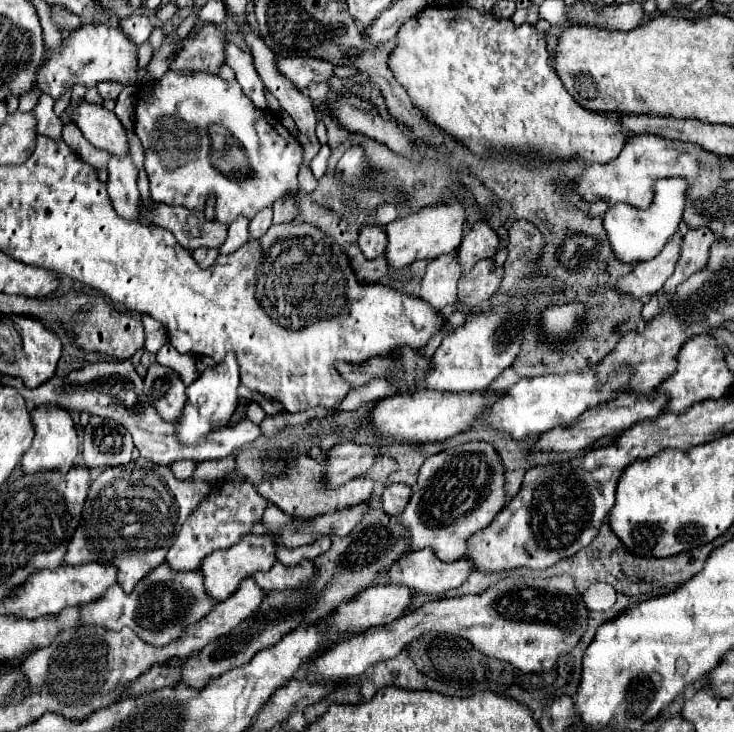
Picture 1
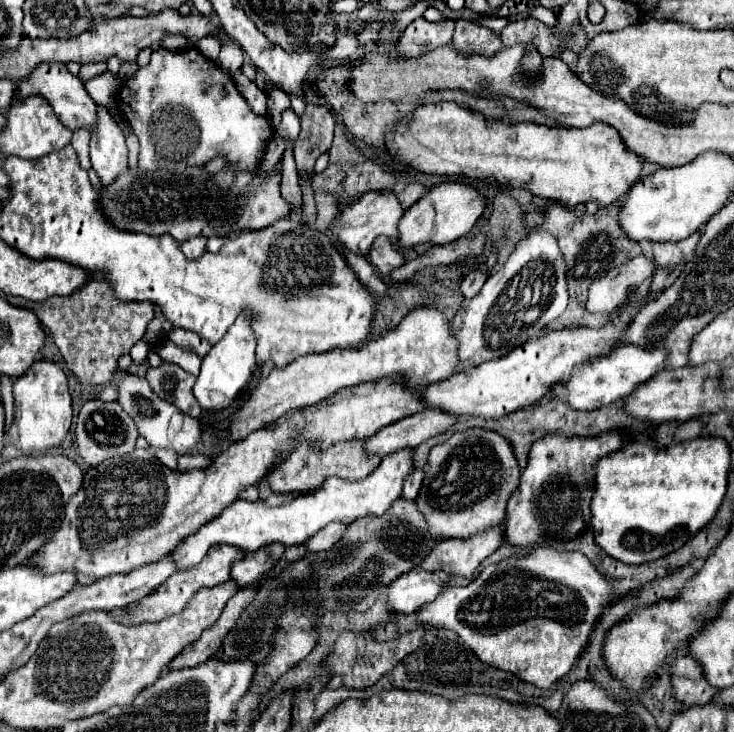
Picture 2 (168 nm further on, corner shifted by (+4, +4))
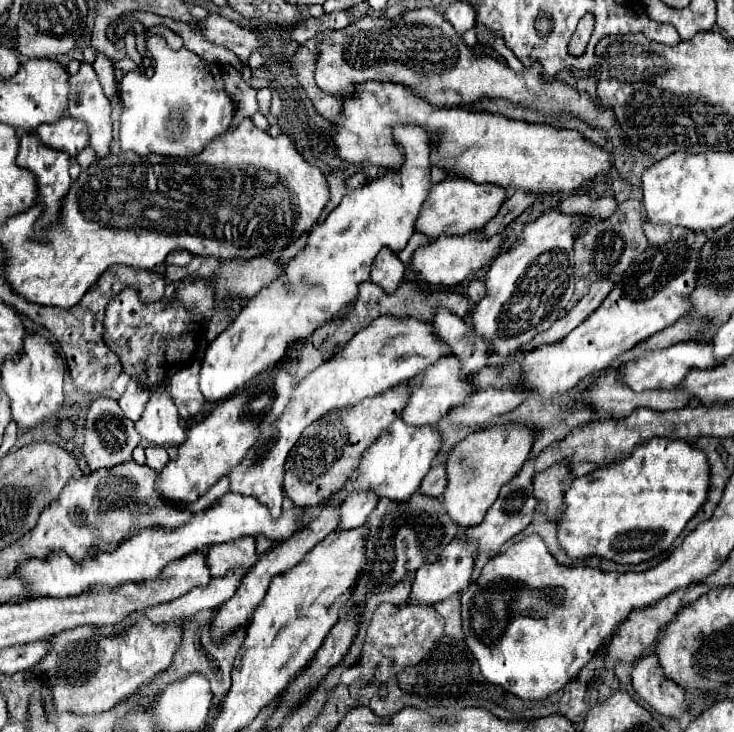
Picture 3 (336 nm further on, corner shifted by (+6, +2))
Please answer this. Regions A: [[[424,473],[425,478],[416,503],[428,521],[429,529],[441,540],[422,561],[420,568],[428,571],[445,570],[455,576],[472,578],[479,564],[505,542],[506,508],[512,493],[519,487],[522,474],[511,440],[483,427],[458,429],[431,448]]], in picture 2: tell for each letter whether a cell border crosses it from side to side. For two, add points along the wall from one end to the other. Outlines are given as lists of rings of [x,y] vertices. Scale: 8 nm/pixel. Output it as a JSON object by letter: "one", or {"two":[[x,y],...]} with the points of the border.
{"A":{"two":[[503,520],[492,526],[485,527],[470,536],[443,537],[441,539]]}}

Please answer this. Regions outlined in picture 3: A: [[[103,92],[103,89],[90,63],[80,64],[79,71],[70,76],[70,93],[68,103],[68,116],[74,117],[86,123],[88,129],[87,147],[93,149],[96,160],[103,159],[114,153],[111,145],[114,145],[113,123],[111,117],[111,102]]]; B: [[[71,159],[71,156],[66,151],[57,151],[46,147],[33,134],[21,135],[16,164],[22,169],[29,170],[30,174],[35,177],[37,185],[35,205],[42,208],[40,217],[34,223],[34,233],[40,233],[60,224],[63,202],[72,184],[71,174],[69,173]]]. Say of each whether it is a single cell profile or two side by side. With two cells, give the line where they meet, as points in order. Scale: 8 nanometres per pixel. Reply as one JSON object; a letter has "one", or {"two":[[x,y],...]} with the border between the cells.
{"A":"one","B":"one"}

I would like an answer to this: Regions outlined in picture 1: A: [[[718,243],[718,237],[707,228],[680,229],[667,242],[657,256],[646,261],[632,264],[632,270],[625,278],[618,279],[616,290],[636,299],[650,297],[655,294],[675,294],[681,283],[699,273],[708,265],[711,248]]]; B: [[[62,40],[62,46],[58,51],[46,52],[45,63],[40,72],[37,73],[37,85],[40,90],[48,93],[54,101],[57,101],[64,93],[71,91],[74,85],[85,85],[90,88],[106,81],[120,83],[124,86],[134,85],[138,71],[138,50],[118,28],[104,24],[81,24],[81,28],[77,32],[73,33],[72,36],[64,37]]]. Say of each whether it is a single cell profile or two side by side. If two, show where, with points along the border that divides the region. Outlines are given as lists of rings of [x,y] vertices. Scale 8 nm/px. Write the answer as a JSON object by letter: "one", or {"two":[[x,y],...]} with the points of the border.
{"A":{"two":[[683,229],[681,252],[673,272],[662,284],[662,292]]},"B":"one"}

